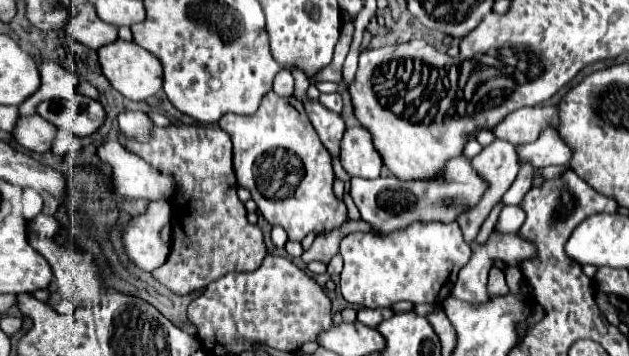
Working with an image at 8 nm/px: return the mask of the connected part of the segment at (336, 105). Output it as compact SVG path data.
M322 94L320 96L320 104L324 108L336 112L336 114L340 114L340 110L342 110L342 98L340 98L340 94Z

